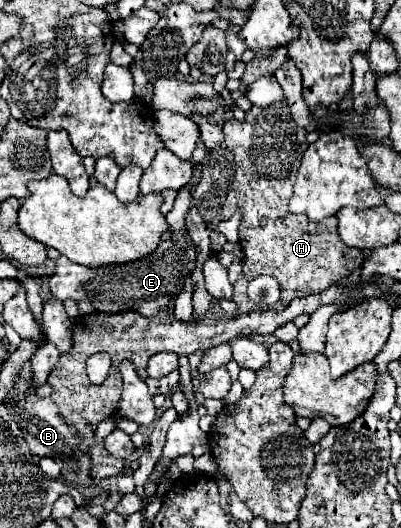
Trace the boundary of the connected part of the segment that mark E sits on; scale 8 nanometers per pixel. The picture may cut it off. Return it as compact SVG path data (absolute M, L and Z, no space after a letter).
M195 165L191 183L179 191L179 197L173 209L167 213L171 239L161 241L155 253L127 265L111 265L101 269L83 267L61 255L55 265L55 275L49 279L51 295L59 301L65 301L65 299L91 301L99 313L109 313L109 315L119 311L137 311L143 317L153 317L157 315L157 311L167 307L177 297L185 279L191 275L195 267L195 245L189 239L189 233L185 229L185 215L191 205L191 189L197 183L199 175L201 175L201 165Z

